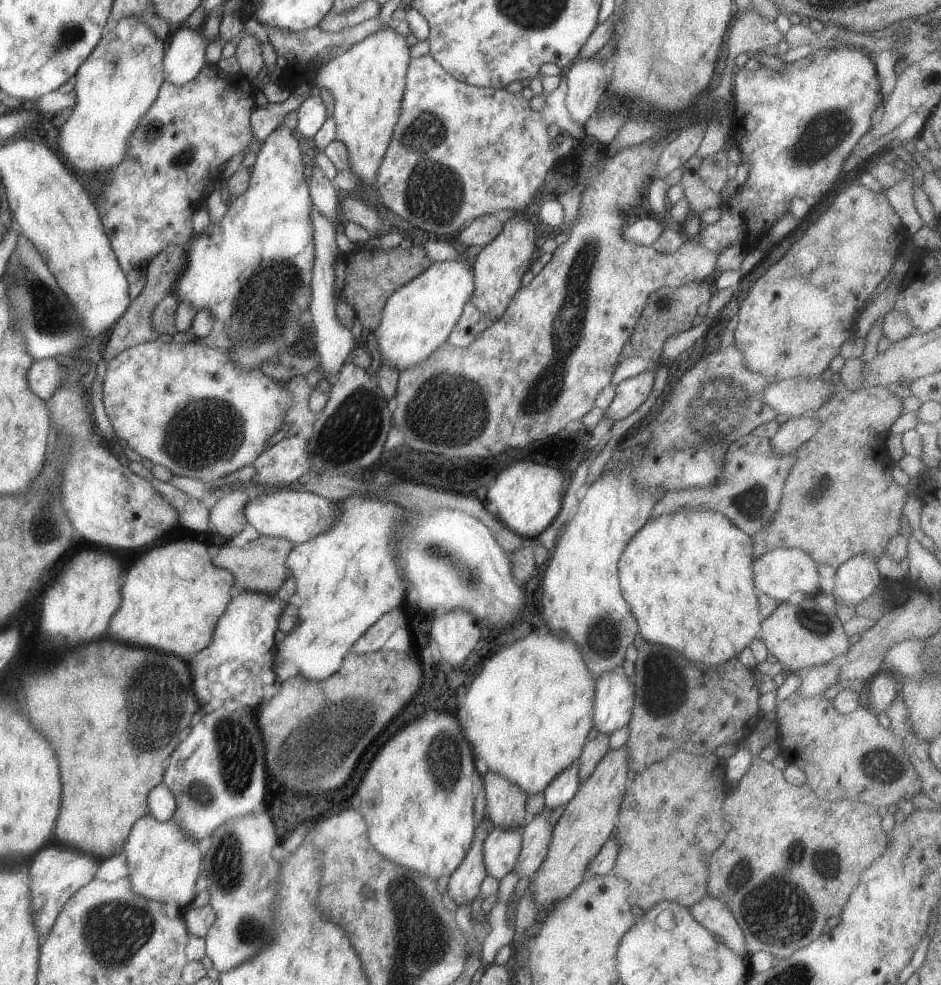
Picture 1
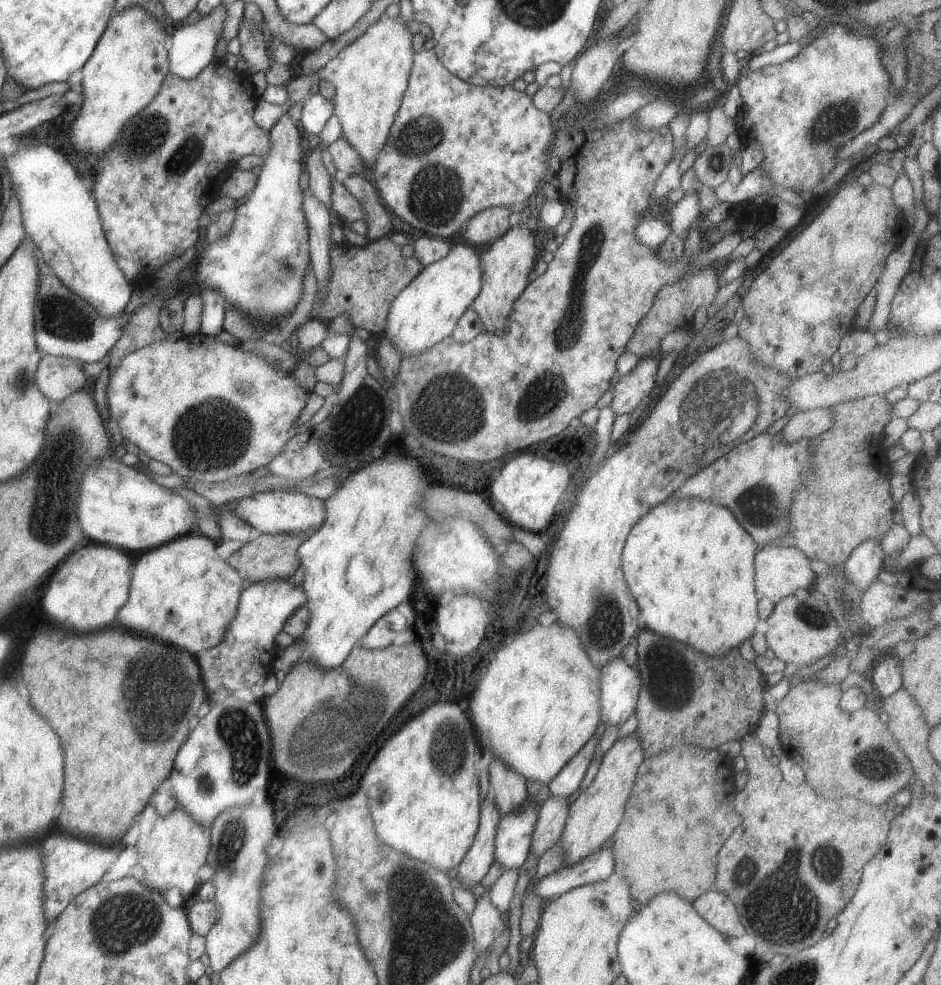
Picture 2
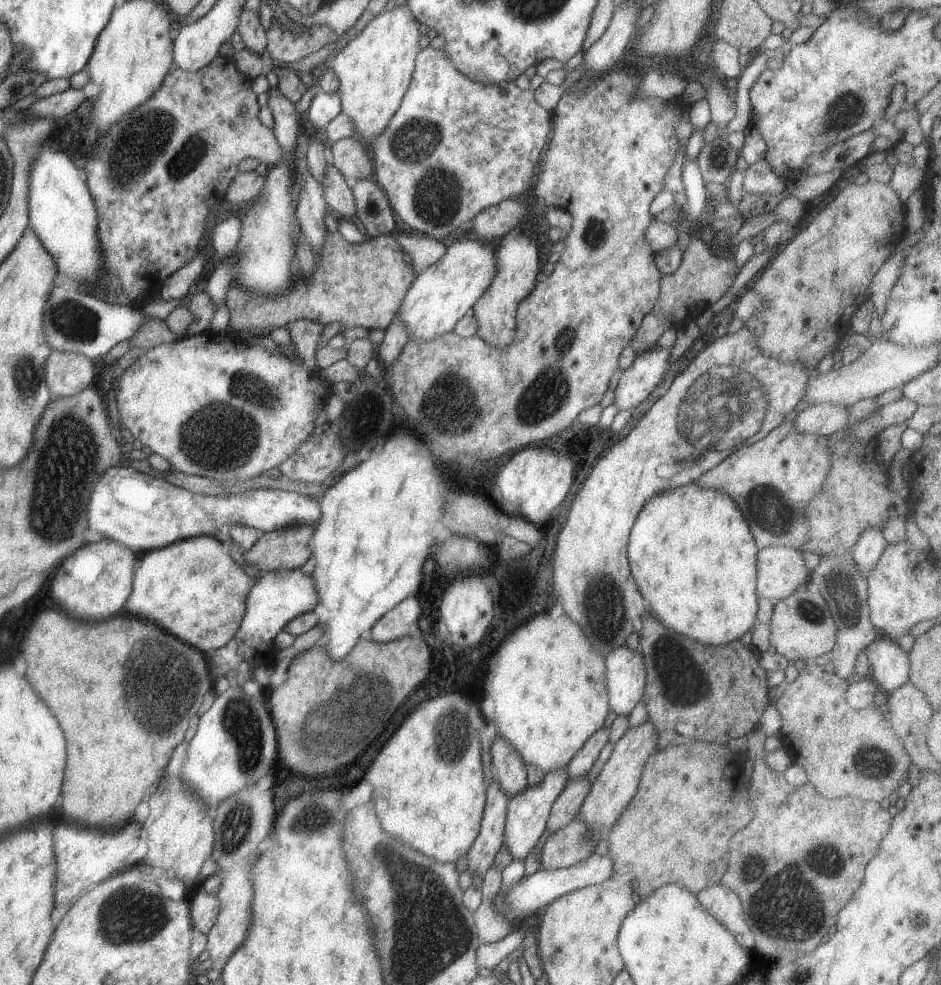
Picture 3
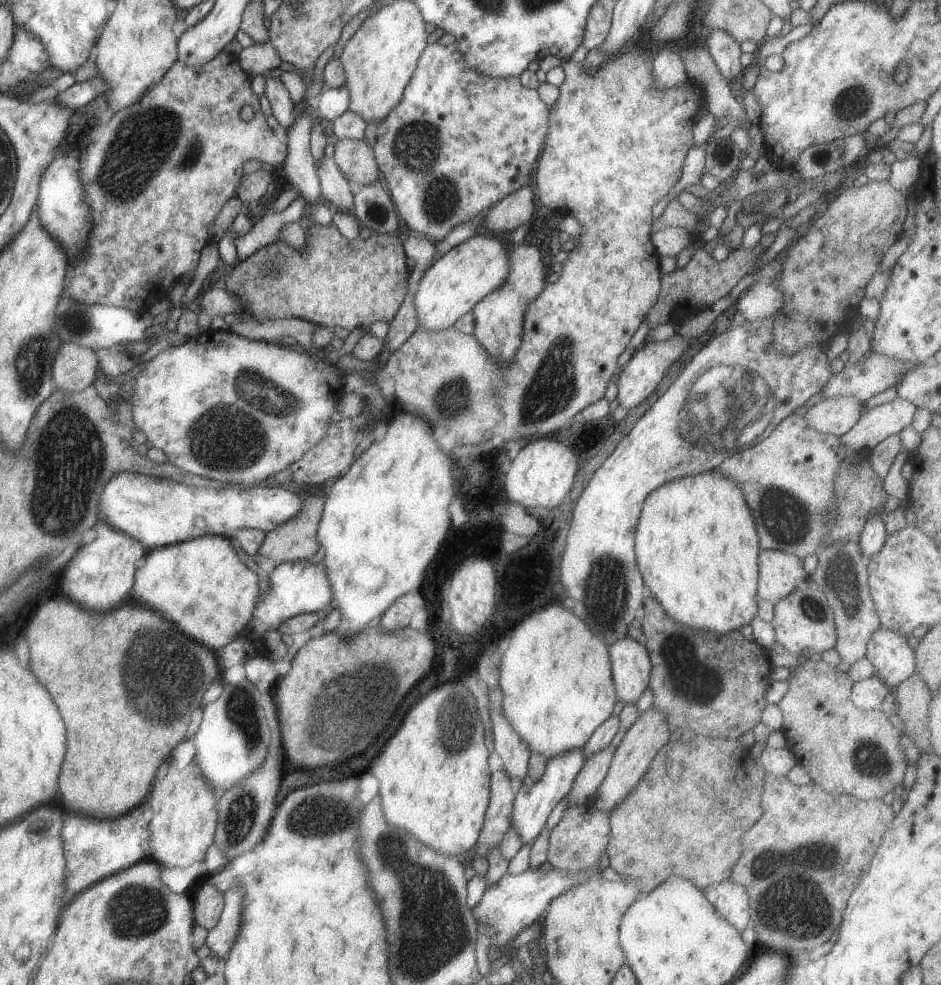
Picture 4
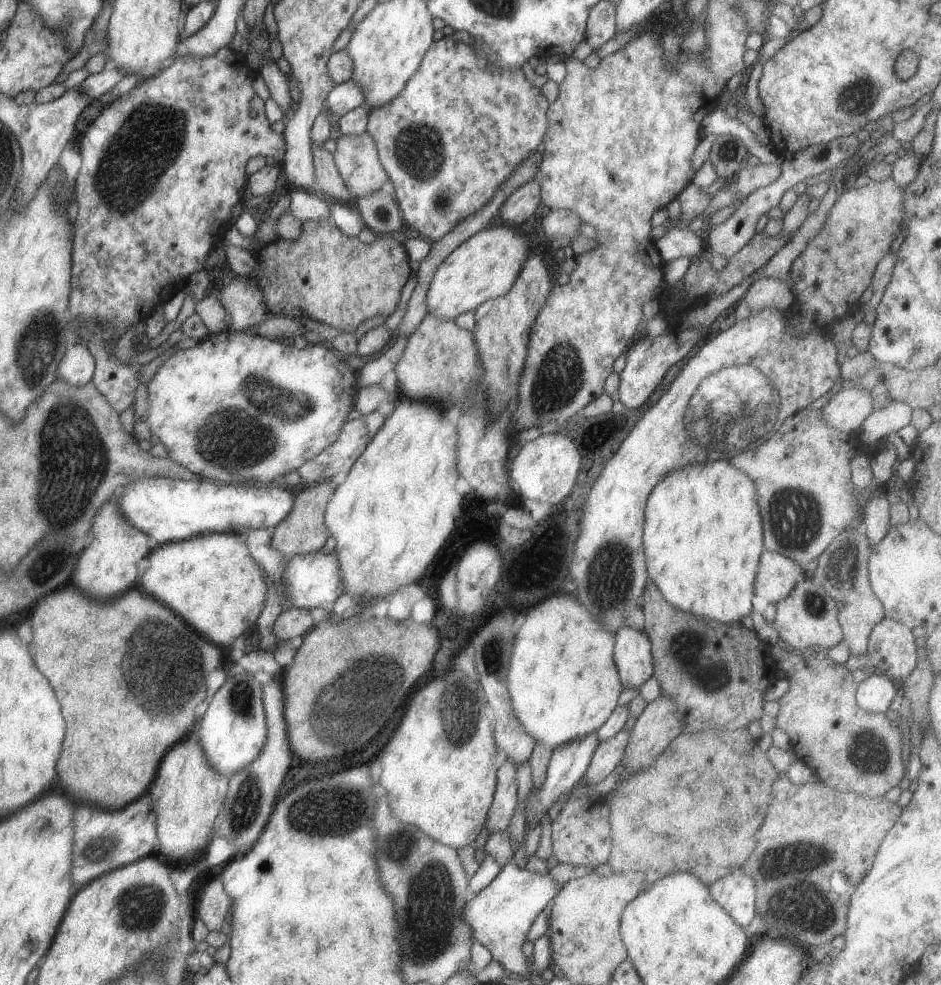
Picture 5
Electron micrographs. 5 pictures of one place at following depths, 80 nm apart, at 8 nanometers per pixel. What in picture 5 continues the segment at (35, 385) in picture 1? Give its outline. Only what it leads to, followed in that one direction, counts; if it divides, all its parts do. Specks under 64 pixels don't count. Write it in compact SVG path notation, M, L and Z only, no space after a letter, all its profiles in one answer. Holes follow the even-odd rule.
M80 342L68 345L58 367L59 376L72 385L84 386L93 380L95 358Z

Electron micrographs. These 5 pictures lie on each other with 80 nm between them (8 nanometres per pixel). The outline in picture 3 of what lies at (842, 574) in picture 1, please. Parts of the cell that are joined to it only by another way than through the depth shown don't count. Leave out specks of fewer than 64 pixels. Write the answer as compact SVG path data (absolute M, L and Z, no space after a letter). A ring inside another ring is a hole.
M866 530L860 536L858 543L852 550L852 560L856 562L858 570L862 576L867 576L868 572L872 572L882 556L882 552L886 550L887 542L881 530Z

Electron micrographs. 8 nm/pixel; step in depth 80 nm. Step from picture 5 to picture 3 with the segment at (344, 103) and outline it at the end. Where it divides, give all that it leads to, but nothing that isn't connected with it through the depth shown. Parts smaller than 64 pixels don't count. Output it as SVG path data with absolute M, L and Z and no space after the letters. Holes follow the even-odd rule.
M320 91L312 100L309 109L302 115L303 125L307 129L318 130L341 113L341 94Z

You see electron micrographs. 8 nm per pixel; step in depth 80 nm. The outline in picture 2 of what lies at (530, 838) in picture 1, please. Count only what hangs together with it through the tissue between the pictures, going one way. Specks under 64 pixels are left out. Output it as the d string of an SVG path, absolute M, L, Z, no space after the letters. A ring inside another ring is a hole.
M550 796L541 806L534 832L532 832L530 855L541 858L546 850L552 849L552 846L560 839L560 834L566 826L568 810L570 810L568 799L568 797Z

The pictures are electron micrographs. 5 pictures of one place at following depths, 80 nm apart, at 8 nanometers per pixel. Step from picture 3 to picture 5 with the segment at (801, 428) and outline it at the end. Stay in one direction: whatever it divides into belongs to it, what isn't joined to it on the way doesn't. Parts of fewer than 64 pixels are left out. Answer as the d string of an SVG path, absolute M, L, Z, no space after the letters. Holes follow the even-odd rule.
M846 387L835 394L829 404L820 410L831 427L853 435L876 408L873 406L875 394L862 387Z

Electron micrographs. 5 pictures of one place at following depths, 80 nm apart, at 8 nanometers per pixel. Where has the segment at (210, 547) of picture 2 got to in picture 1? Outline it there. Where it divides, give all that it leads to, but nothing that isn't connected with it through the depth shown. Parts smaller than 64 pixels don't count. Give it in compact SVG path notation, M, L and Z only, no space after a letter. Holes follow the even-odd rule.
M180 538L168 542L166 546L150 548L132 564L130 572L126 574L123 603L109 624L110 638L135 647L156 649L159 653L174 653L189 661L191 656L213 643L215 627L234 600L230 592L234 588L234 577L230 569L223 569L212 562L208 546L202 540Z

